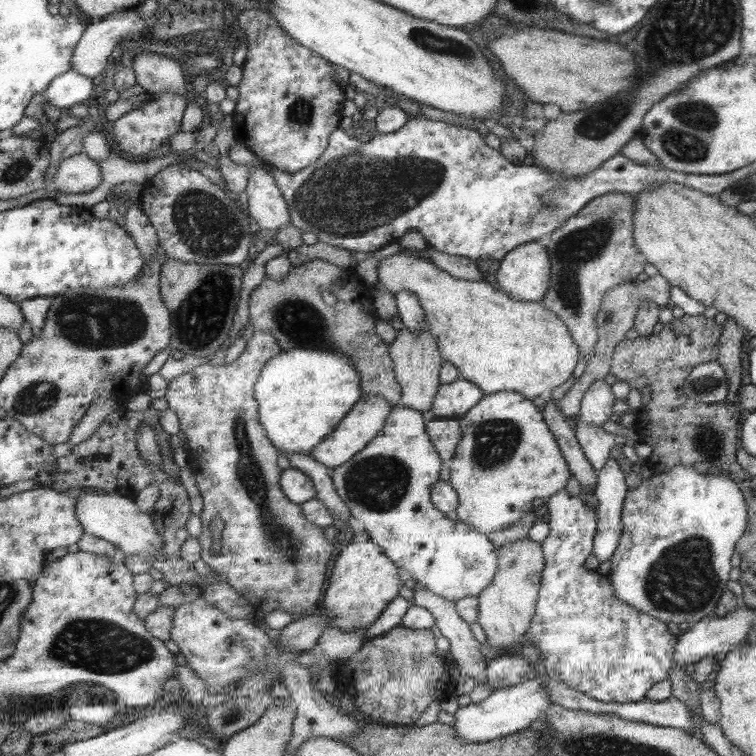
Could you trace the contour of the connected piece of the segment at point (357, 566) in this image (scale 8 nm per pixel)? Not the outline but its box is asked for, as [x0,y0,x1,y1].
[323,531,402,631]

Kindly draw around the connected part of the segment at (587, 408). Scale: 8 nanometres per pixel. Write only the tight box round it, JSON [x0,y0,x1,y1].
[576,380,615,427]

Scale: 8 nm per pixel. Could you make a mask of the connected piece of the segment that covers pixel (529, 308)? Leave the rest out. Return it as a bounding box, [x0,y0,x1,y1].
[377,251,579,399]

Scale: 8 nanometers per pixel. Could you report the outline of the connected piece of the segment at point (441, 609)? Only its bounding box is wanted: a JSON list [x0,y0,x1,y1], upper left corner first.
[413,583,487,685]

